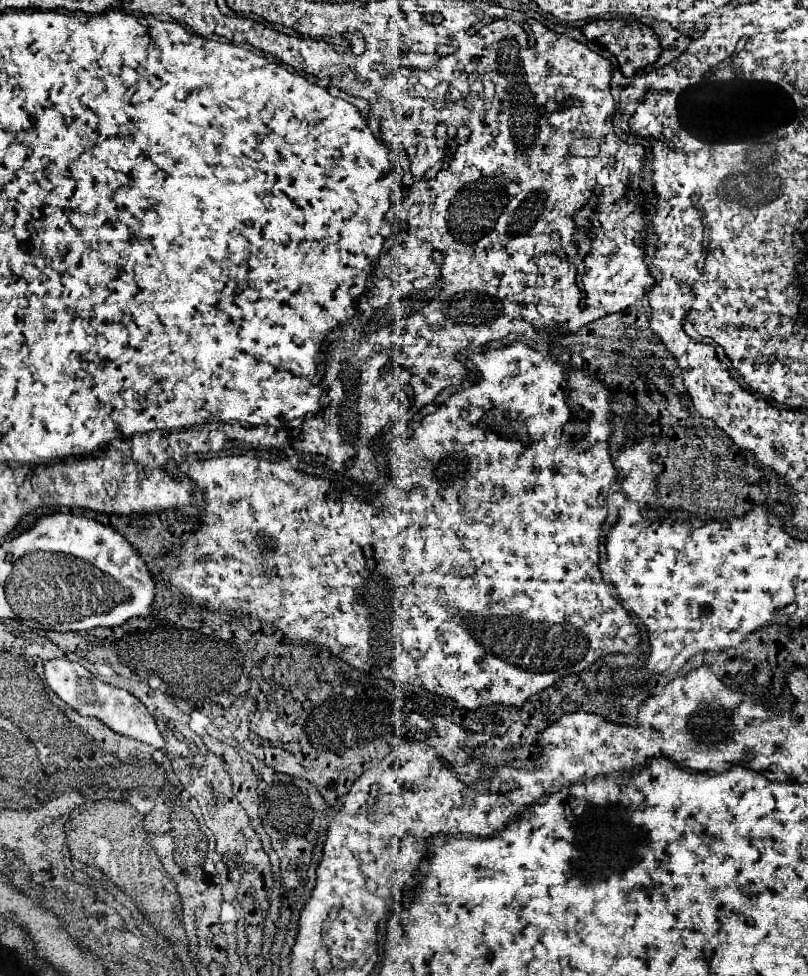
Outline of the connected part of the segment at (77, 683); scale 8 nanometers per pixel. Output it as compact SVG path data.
M68 659L46 661L44 669L46 669L44 675L46 675L48 687L64 703L68 703L72 709L76 709L82 715L98 717L106 727L110 727L112 731L116 731L120 735L126 735L130 739L148 743L148 745L152 745L156 749L164 749L166 741L162 739L162 735L160 735L160 731L156 727L154 717L150 715L150 711L132 693L128 693L126 689L120 689L120 687L114 687L114 685L108 685L108 683L100 681L86 667L82 667L80 663L68 661Z

